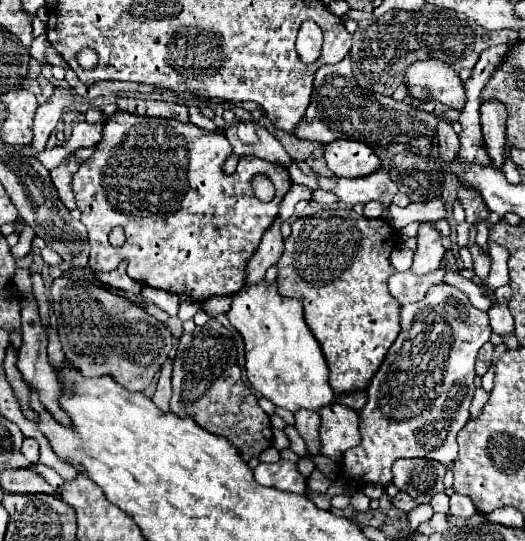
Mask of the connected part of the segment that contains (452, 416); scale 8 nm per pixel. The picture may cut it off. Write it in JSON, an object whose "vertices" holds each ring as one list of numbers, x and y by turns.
{"vertices":[[433,285,423,301,405,305,401,309,401,333,367,387,367,403,361,409,363,439,359,447,345,451,343,471,339,471,339,477,345,479,347,485,355,483,351,485,353,489,363,489,365,485,387,487,391,483,391,465,399,457,425,457,451,465,457,457,455,437,469,419,469,405,475,393,473,365,477,351,489,341,489,337,491,327,487,313,475,309,467,295,453,285]]}

